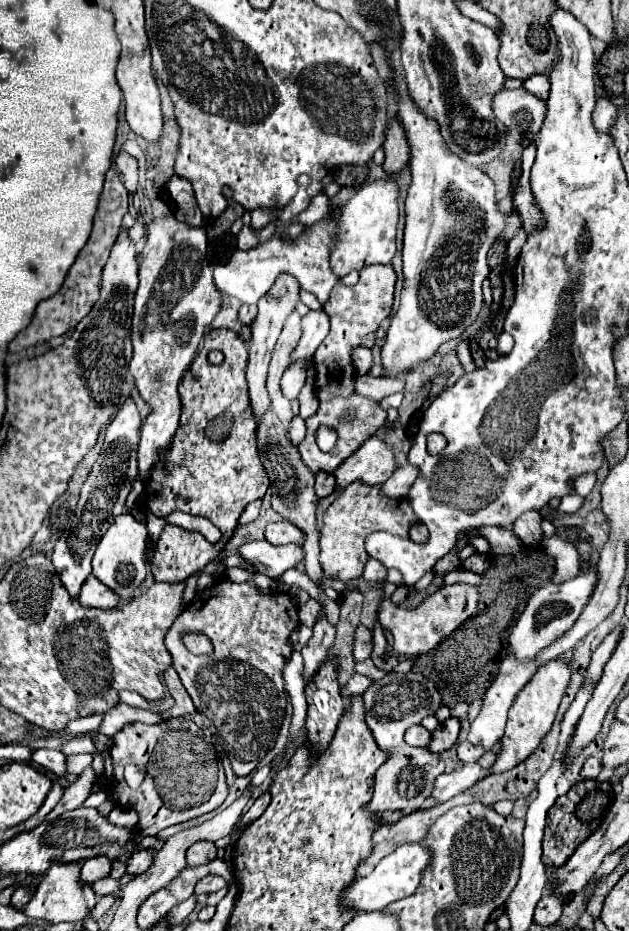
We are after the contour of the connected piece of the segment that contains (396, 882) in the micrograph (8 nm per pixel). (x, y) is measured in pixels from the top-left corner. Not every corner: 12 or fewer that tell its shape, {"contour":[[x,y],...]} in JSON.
{"contour":[[403,844],[343,890],[341,904],[375,912],[411,896],[431,854]]}

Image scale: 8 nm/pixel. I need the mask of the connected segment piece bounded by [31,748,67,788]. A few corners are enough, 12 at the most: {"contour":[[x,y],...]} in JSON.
{"contour":[[37,748],[31,760],[53,770],[63,788],[65,754],[59,750]]}

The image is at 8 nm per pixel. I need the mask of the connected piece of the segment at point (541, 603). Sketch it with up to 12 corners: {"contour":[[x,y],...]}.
{"contour":[[597,574],[547,582],[527,600],[509,652],[535,660],[575,624]]}

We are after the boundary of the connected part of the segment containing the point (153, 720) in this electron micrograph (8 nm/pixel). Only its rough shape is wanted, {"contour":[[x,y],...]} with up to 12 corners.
{"contour":[[127,704],[113,706],[99,732],[115,736],[129,722],[157,724],[161,716]]}

